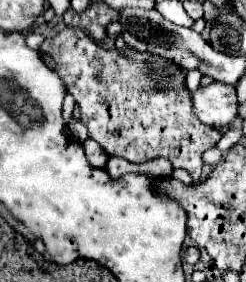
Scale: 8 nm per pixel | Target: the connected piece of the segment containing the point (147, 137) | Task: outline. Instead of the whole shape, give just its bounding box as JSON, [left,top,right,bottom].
[40,29,222,181]

